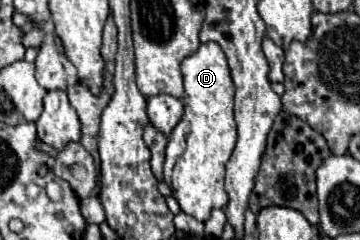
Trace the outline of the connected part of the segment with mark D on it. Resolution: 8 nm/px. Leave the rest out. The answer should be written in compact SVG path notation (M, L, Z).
M214 42L202 44L198 52L182 62L184 76L184 116L170 134L164 160L164 182L170 186L172 196L178 200L182 212L204 222L210 218L212 208L224 208L228 194L224 190L226 162L236 144L234 122L234 84L230 78L228 62L222 48Z

